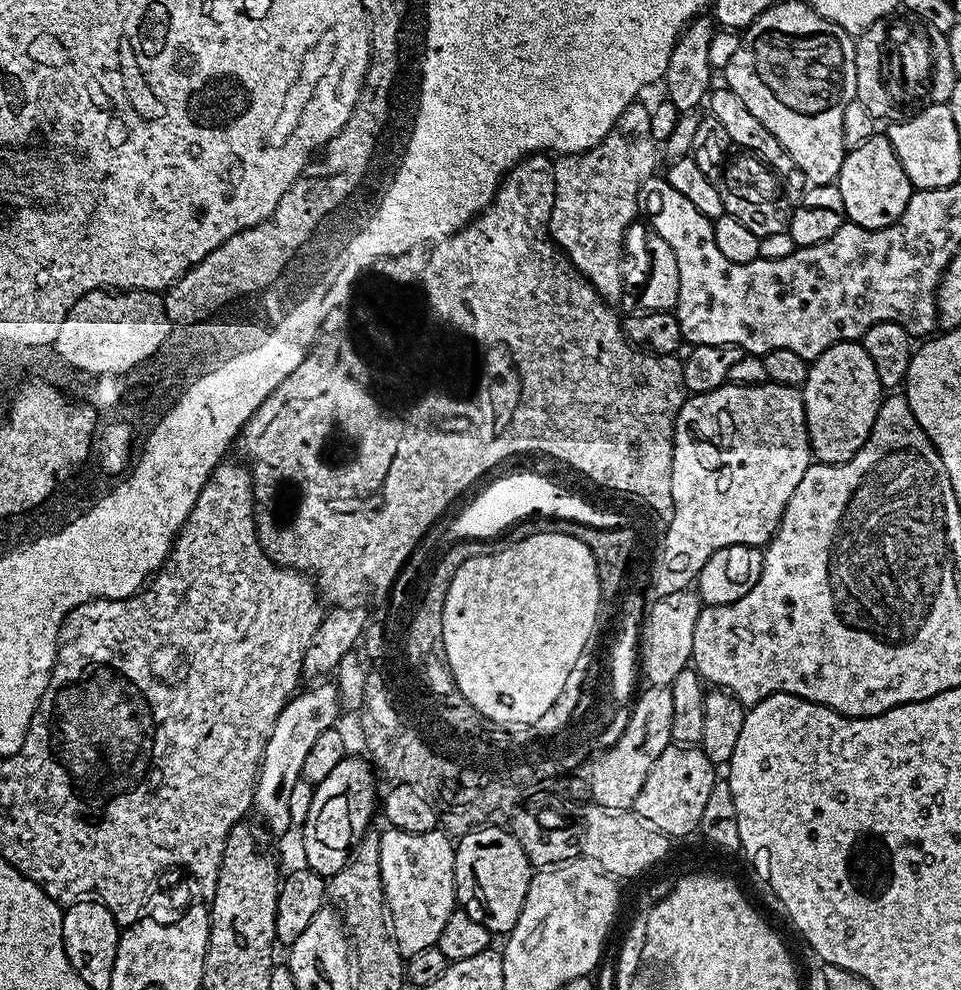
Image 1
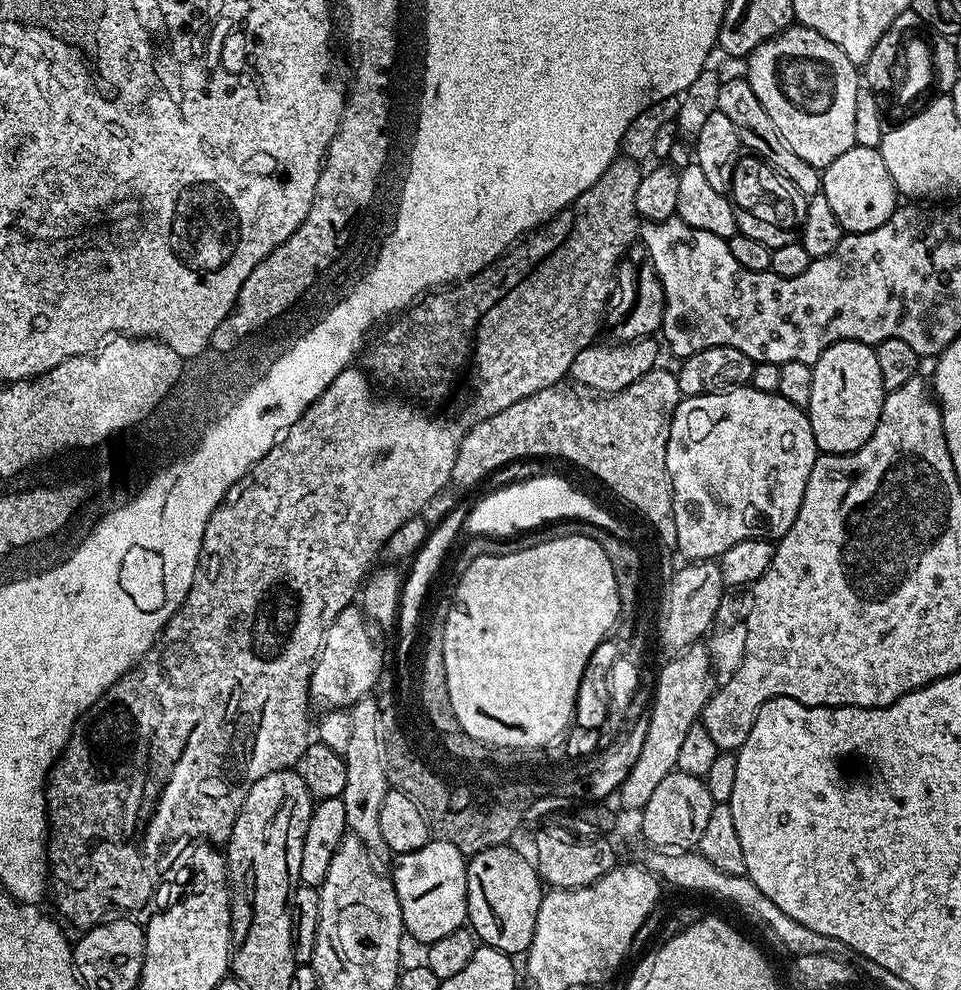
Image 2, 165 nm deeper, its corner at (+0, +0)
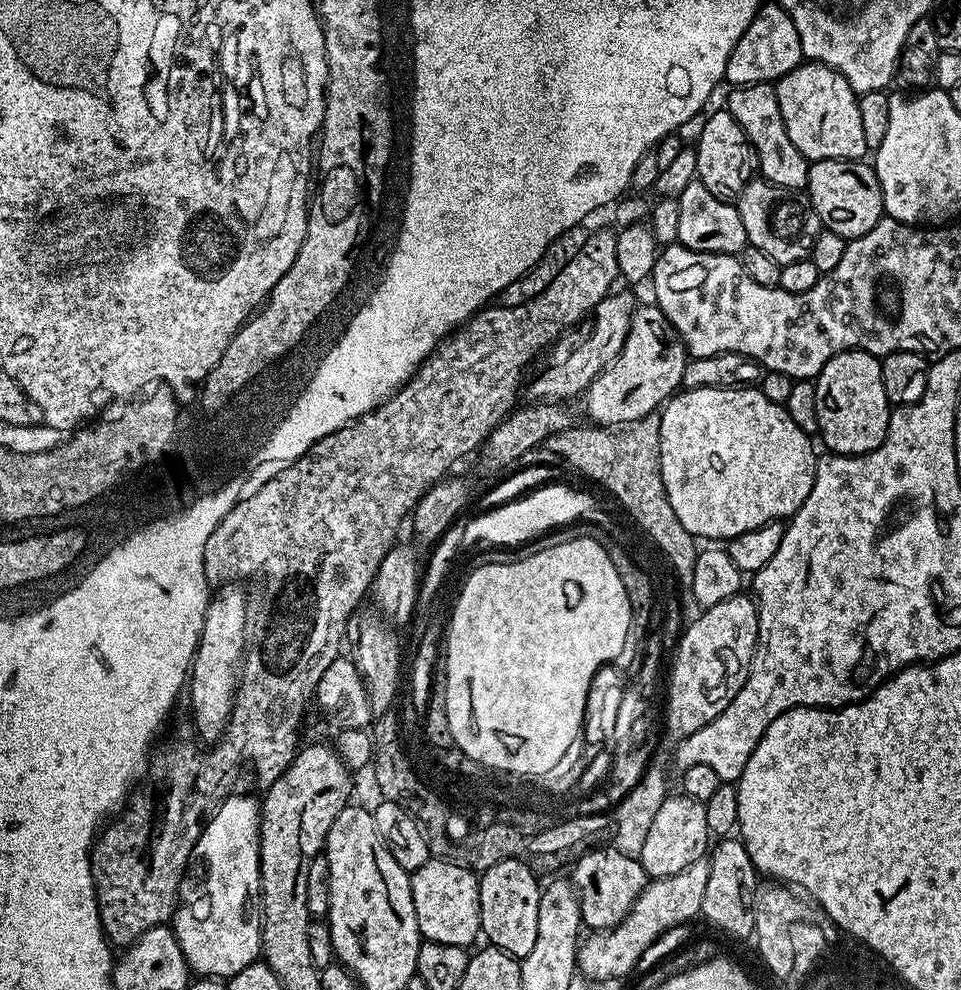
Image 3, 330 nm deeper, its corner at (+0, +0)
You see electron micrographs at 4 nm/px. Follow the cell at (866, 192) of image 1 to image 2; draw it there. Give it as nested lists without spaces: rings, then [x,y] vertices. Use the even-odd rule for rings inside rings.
[[[861,144],[846,150],[846,154],[834,158],[834,162],[823,169],[822,195],[830,202],[830,210],[834,210],[841,229],[848,234],[878,230],[898,207],[896,183],[890,178],[890,170],[886,170],[886,162],[882,162],[880,149]]]

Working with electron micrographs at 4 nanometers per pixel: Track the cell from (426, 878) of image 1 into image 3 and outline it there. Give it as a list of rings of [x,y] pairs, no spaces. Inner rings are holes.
[[[429,859],[418,871],[411,873],[412,897],[414,910],[418,914],[418,926],[424,940],[433,940],[443,944],[453,944],[459,948],[471,945],[475,936],[481,935],[480,930],[480,881],[473,869],[462,864],[452,863],[451,860]]]

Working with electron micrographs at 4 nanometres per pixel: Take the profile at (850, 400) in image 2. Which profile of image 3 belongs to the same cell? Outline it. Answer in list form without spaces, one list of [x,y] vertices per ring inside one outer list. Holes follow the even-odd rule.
[[[853,350],[839,352],[815,377],[816,393],[818,394],[818,426],[820,427],[819,439],[824,439],[824,444],[829,453],[841,456],[861,456],[873,452],[886,438],[890,405],[886,398],[886,389],[882,387],[882,370],[880,360],[868,352]]]

